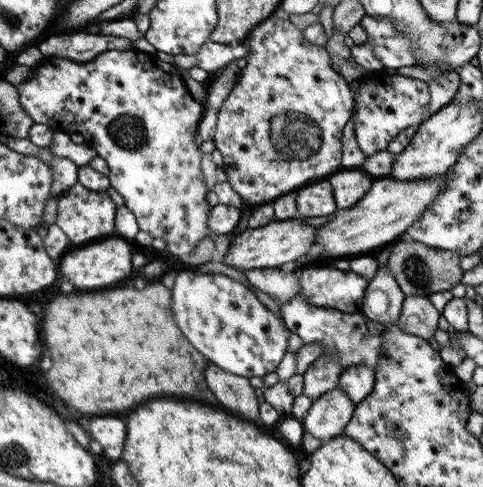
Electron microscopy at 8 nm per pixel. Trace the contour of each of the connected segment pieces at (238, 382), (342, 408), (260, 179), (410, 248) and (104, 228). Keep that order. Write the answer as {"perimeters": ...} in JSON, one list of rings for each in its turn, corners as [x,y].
{"perimeters":[[[[210,362],[205,365],[204,378],[218,402],[236,416],[263,425],[259,417],[258,398],[249,379],[226,372]]],[[[337,387],[313,401],[301,421],[306,432],[325,442],[343,434],[354,411],[354,401]]],[[[270,16],[254,27],[243,42],[249,48],[249,53],[241,60],[242,70],[240,70],[236,84],[222,102],[220,112],[218,112],[218,124],[216,134],[214,134],[214,145],[222,153],[223,165],[221,168],[228,176],[228,183],[244,200],[245,203],[256,206],[258,204],[272,204],[281,196],[293,194],[297,190],[308,185],[327,180],[332,175],[344,170],[342,166],[342,140],[344,136],[344,126],[349,126],[355,108],[355,99],[347,80],[332,66],[331,58],[327,48],[310,43],[306,40],[302,31],[294,26],[289,20],[282,20],[276,16]]],[[[397,240],[393,244],[394,250],[390,254],[387,267],[394,275],[396,282],[405,296],[429,297],[435,292],[451,290],[460,283],[463,270],[460,266],[460,256],[456,252],[432,248],[418,242],[404,242]]],[[[77,182],[64,194],[58,196],[55,224],[66,233],[70,242],[76,242],[76,244],[99,242],[108,238],[110,234],[114,234],[117,208],[118,206],[110,199],[106,191],[94,192]]]]}

